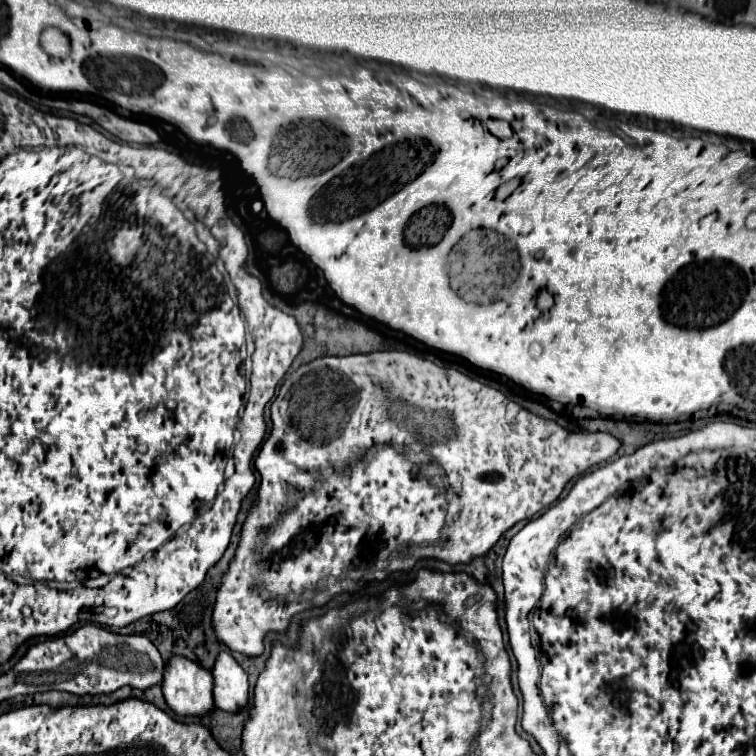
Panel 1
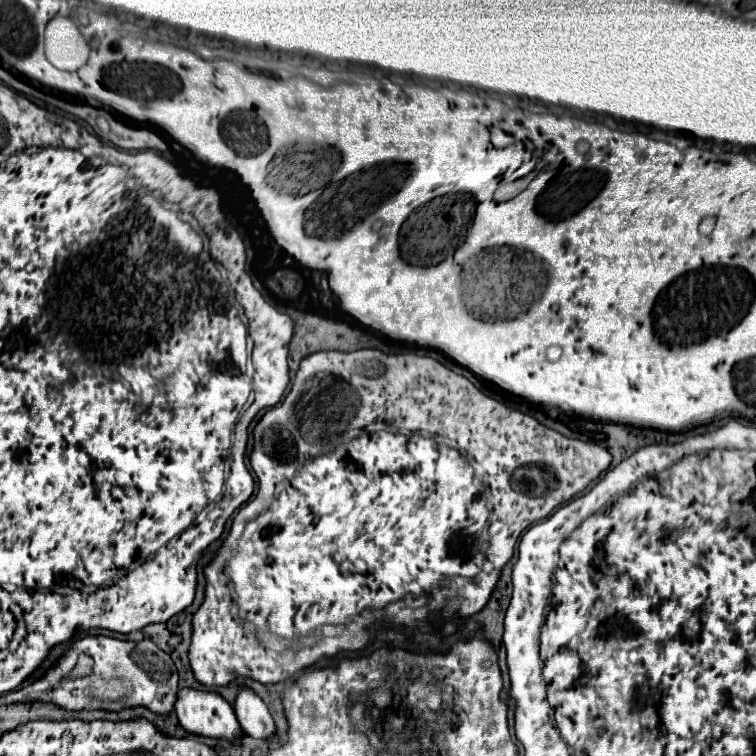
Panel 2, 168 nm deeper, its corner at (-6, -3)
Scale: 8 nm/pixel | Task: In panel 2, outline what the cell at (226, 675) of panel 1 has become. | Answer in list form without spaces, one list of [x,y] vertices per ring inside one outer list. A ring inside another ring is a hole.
[[[250,688],[240,690],[240,694],[234,702],[234,712],[248,736],[252,736],[256,740],[268,740],[268,738],[276,736],[276,724],[270,716],[266,704]]]

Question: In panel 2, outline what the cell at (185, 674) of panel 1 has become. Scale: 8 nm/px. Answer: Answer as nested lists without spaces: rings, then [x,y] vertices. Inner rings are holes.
[[[182,688],[178,692],[176,714],[188,734],[206,738],[224,738],[236,742],[244,730],[236,720],[234,708],[216,692]]]

